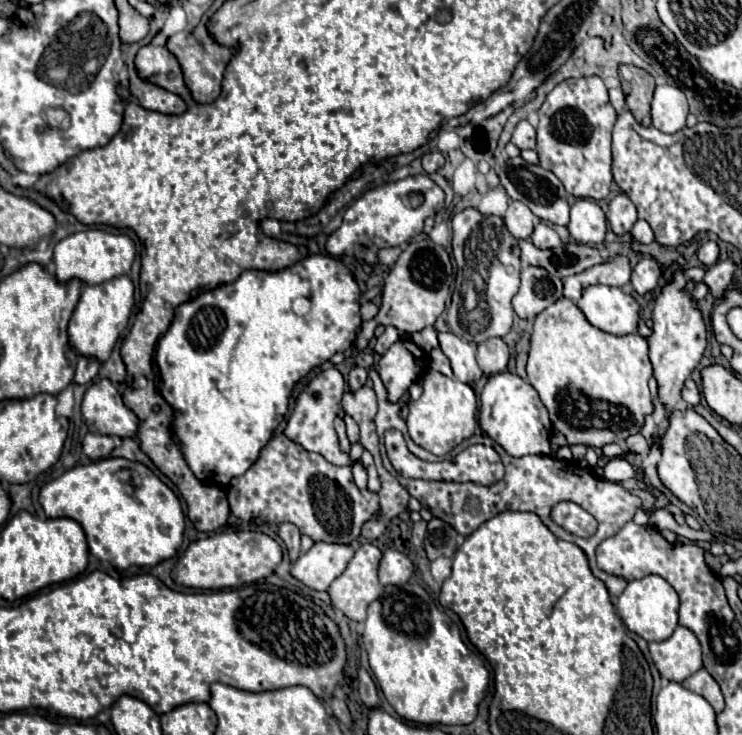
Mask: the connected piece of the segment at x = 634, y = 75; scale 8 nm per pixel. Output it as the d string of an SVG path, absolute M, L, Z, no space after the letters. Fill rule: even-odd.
M626 66L626 74L620 76L622 90L626 94L626 106L642 126L650 126L650 102L654 94L654 78L636 66Z

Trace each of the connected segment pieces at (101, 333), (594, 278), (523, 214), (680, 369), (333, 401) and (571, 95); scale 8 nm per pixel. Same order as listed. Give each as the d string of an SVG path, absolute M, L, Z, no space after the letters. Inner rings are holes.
M118 276L110 282L98 286L84 286L80 294L80 302L68 324L68 344L78 356L96 358L98 362L108 360L112 348L120 334L124 332L130 312L134 306L134 284L128 276Z
M616 256L610 262L604 262L594 268L588 268L580 274L568 276L564 280L564 296L578 302L580 288L588 288L592 284L608 284L608 286L624 288L630 284L630 274L632 274L632 268L628 264L628 258Z
M512 202L504 214L504 224L510 230L510 234L518 240L528 240L534 232L534 214L530 208L522 202Z
M690 268L686 272L676 272L674 280L662 288L662 294L656 298L654 306L654 332L648 338L650 344L650 362L654 370L654 378L658 382L658 398L660 404L666 408L666 414L676 410L676 406L682 402L682 386L698 366L704 350L706 350L706 326L702 320L702 314L694 308L690 294L684 290L684 284L688 280L700 282L704 278L704 268Z
M336 368L318 372L306 384L306 388L300 392L300 396L296 398L294 410L292 410L292 414L290 414L288 422L286 422L286 428L284 428L284 434L292 442L302 444L310 452L322 454L328 462L332 462L336 466L348 466L350 464L350 454L346 454L340 448L340 442L338 442L338 436L336 436L336 430L334 430L334 418L336 418L338 412L342 412L340 402L342 402L344 386L346 386L346 382L344 382L342 374Z
M598 76L568 78L560 82L544 100L538 124L538 160L540 166L554 172L574 198L602 200L612 186L612 126L616 110L608 100L606 86Z

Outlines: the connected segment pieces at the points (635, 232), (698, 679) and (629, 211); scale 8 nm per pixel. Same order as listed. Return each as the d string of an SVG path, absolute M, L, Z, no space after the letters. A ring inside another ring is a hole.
M638 220L638 222L634 224L634 228L632 228L632 236L634 236L634 240L638 240L638 242L642 242L642 244L650 244L650 242L654 242L654 234L652 234L650 226L648 226L644 220Z
M700 668L688 680L684 680L682 686L688 688L688 690L692 690L692 692L696 692L696 694L700 694L700 696L704 696L712 704L712 708L716 712L724 710L724 696L720 692L720 686L718 686L718 682L704 668Z
M618 194L610 200L606 218L610 220L614 234L628 234L632 224L638 220L636 206L632 204L632 200L626 194Z

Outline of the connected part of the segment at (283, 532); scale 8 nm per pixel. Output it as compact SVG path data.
M280 524L280 530L278 530L278 536L284 540L286 548L288 548L288 554L292 558L292 562L298 558L300 554L300 532L294 524Z

